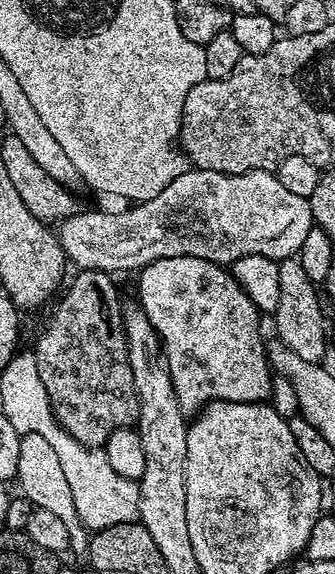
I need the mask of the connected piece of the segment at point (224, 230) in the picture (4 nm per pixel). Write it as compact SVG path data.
M187 168L159 196L146 202L138 202L118 214L104 214L101 210L78 212L59 223L55 233L61 241L66 259L74 262L77 270L140 271L141 267L160 258L171 256L195 256L199 260L211 260L228 267L243 256L267 256L268 258L292 258L300 251L307 232L315 228L309 200L294 196L279 184L276 173L252 170L242 174L224 174L210 170Z

